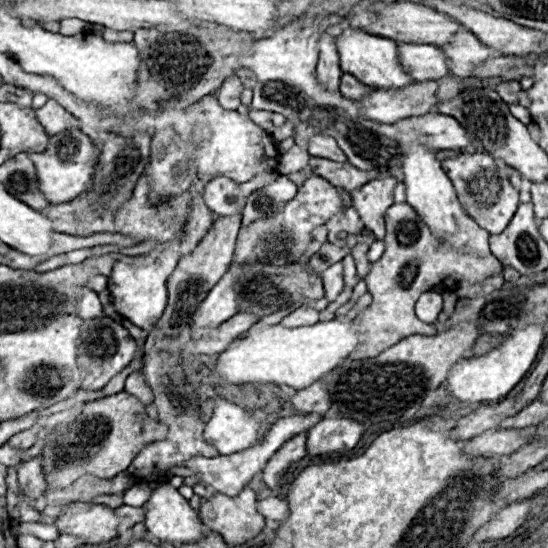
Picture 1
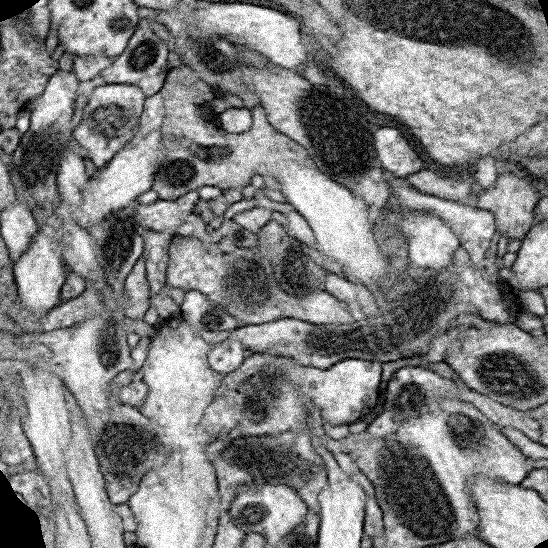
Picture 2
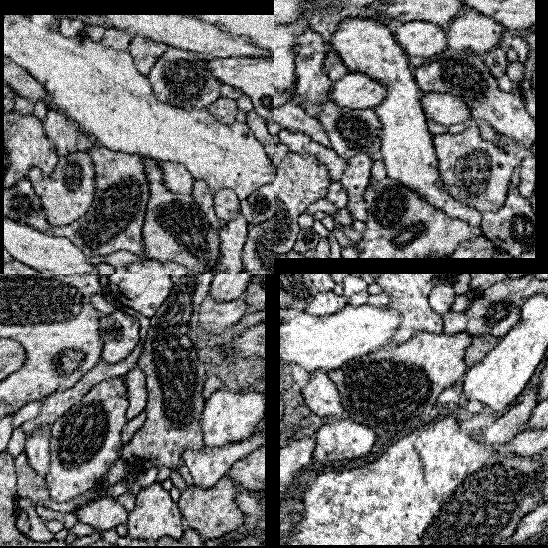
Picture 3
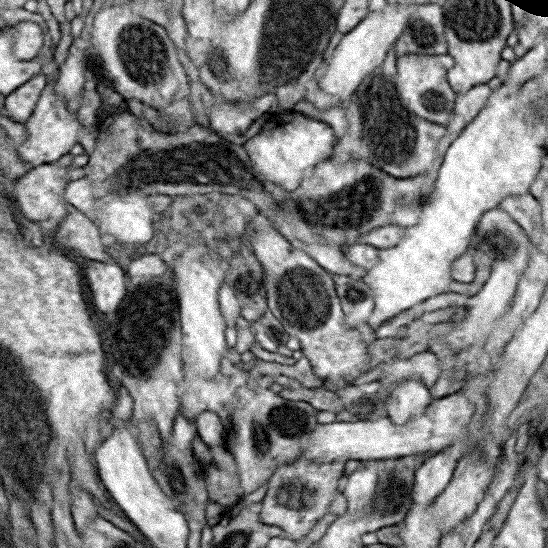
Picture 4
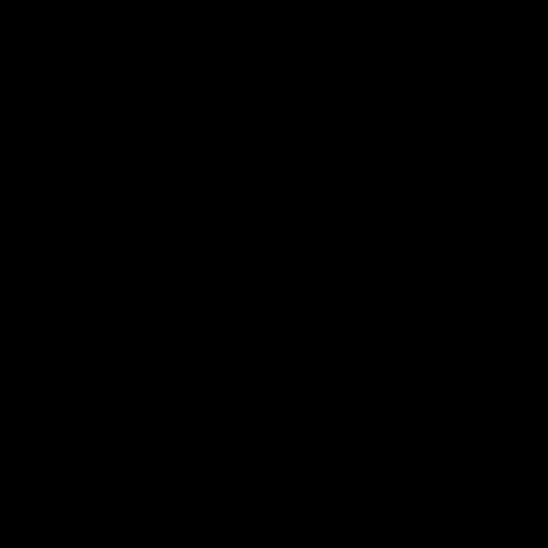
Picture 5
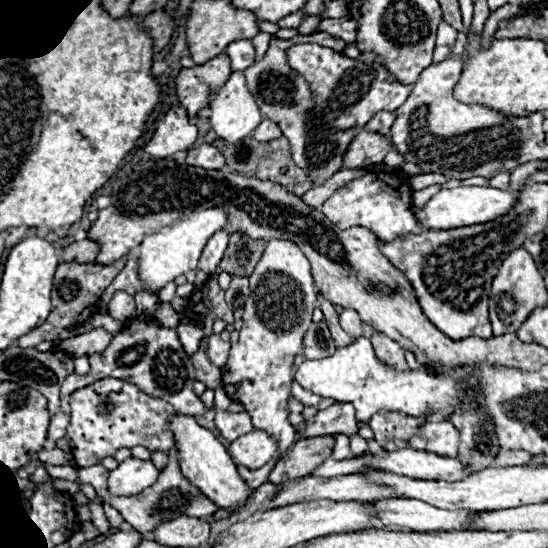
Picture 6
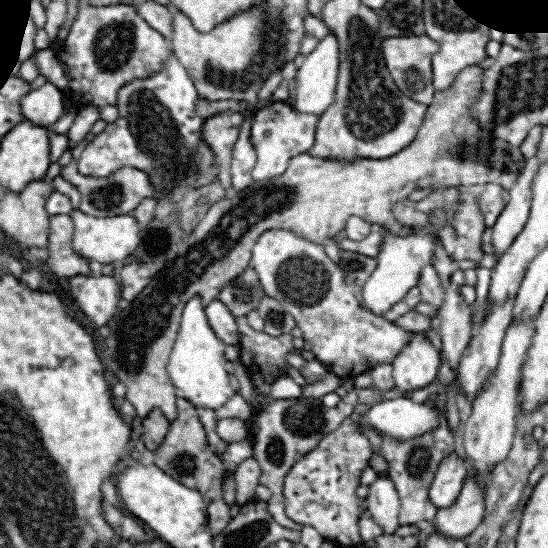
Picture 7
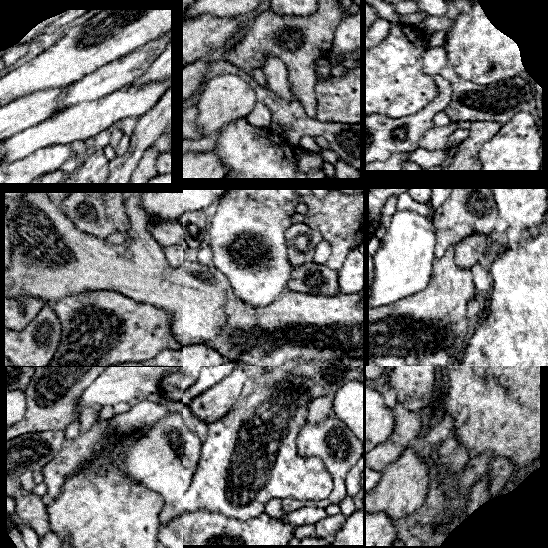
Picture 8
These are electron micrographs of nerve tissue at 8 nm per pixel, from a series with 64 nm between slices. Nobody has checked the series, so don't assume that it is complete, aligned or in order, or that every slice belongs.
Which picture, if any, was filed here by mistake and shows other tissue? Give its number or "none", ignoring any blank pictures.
none

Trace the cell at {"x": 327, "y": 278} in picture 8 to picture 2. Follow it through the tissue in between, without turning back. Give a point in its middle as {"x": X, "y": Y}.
{"x": 296, "y": 271}

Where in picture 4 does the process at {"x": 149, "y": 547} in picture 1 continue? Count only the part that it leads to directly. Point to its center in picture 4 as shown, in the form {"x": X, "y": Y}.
{"x": 19, "y": 104}

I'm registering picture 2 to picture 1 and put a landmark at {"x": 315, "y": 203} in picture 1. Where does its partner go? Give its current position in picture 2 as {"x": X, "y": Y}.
{"x": 192, "y": 268}

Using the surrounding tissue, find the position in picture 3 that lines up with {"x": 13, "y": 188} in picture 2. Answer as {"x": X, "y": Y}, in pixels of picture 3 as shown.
{"x": 451, "y": 47}

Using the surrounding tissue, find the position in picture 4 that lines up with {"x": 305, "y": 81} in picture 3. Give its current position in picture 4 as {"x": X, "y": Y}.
{"x": 440, "y": 361}

